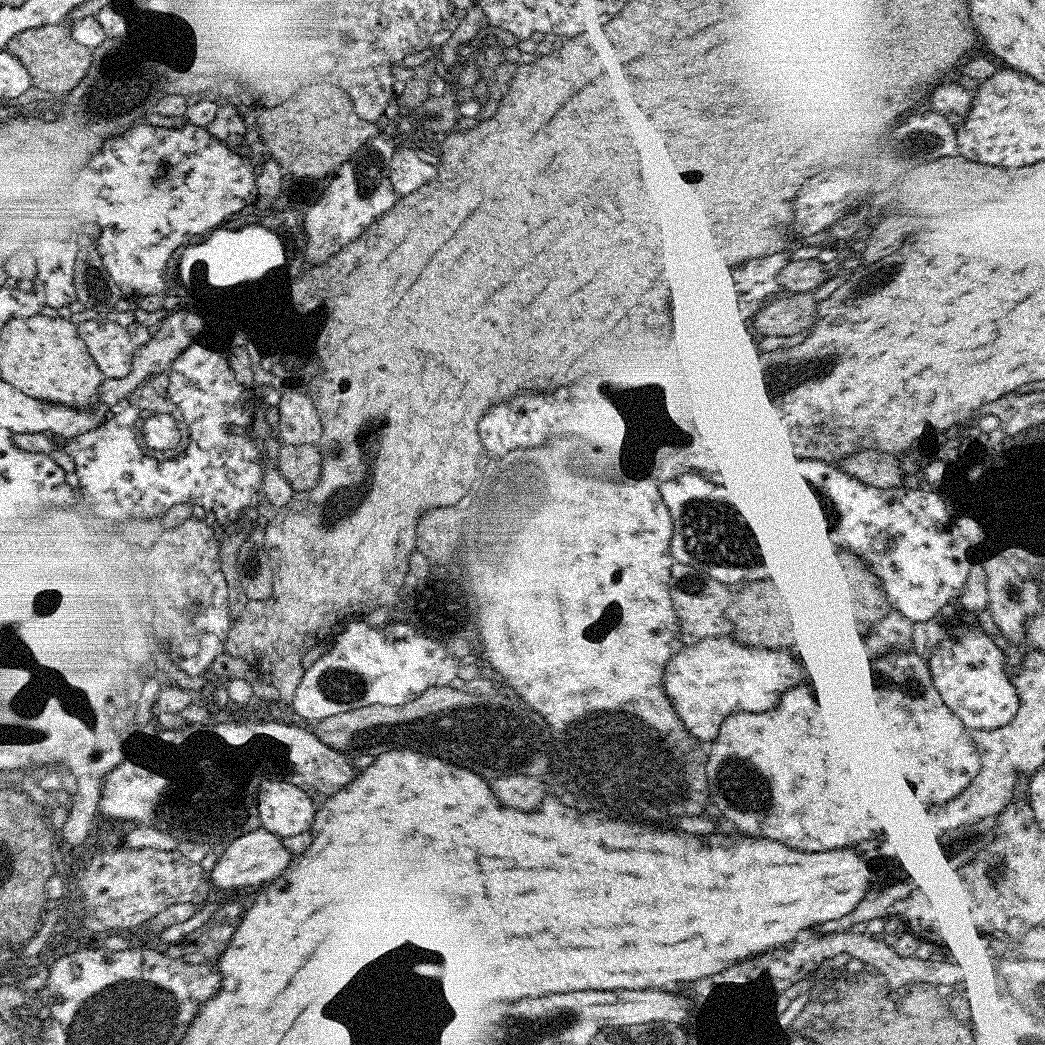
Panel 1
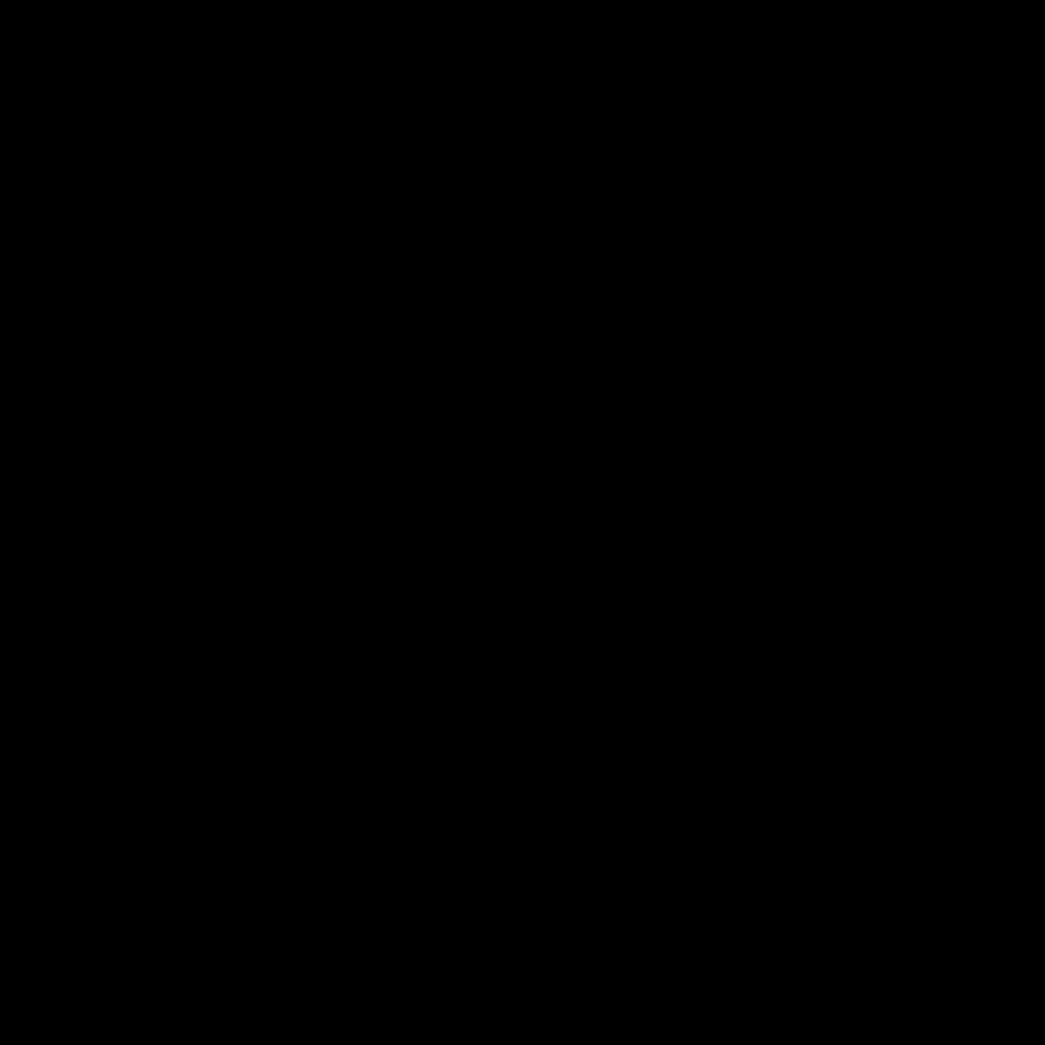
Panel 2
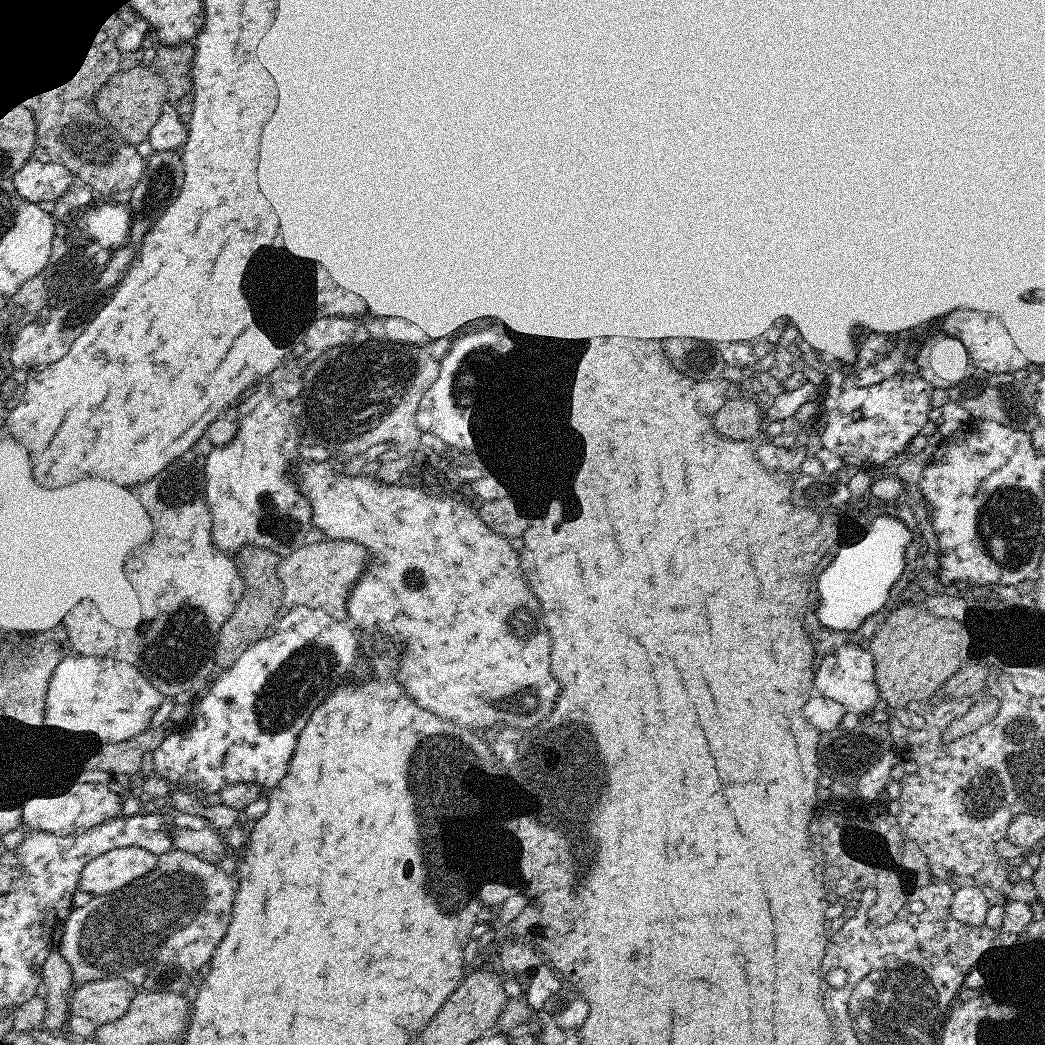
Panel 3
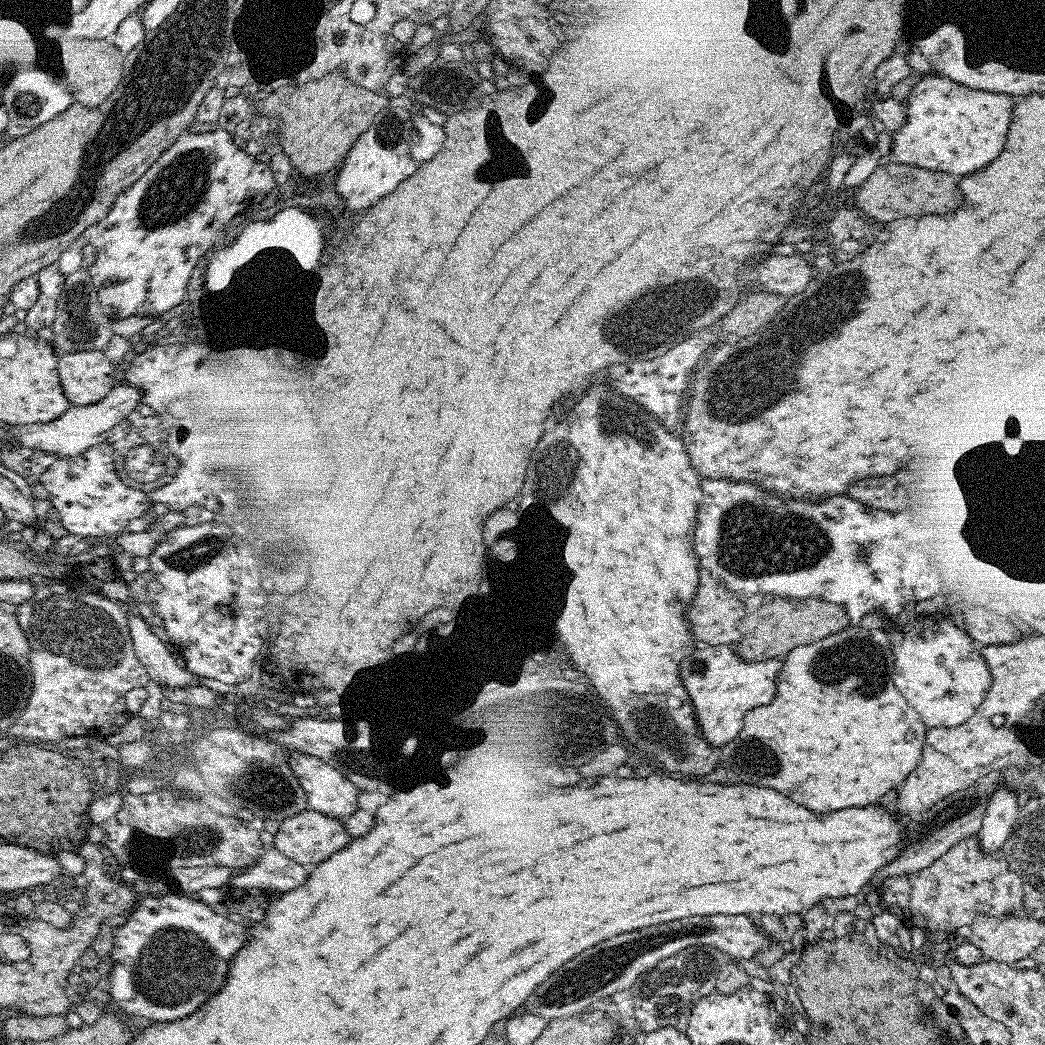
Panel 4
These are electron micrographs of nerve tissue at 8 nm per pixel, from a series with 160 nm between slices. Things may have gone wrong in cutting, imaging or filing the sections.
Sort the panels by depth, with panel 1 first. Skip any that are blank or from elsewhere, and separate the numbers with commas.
1, 4, 3

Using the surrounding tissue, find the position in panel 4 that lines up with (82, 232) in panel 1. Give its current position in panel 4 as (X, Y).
(83, 255)

